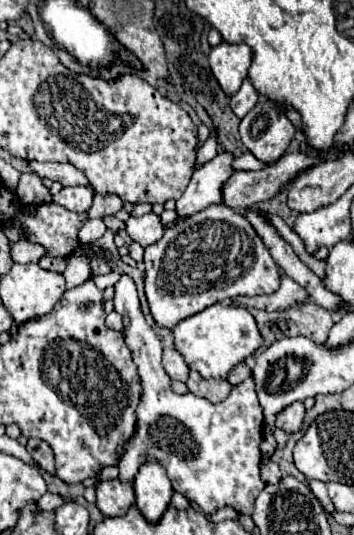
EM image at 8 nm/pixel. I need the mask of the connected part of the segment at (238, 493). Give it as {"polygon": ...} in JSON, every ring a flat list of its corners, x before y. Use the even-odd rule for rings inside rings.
{"polygon":[[125,273,115,283,113,305,123,317,121,333,131,349,133,363,137,365,143,383,143,397,137,407,137,429,129,441,127,453,119,461,119,479,123,483,133,483,143,461,159,461,165,467,173,489,199,505,205,515,213,515,221,507,233,507,241,515,251,515,255,497,265,487,259,477,263,409,257,401,253,379,249,377,241,385,235,385,229,397,217,405,203,397,195,397,193,393,173,393,169,387,171,379,161,365,161,341,145,323,135,283]]}

